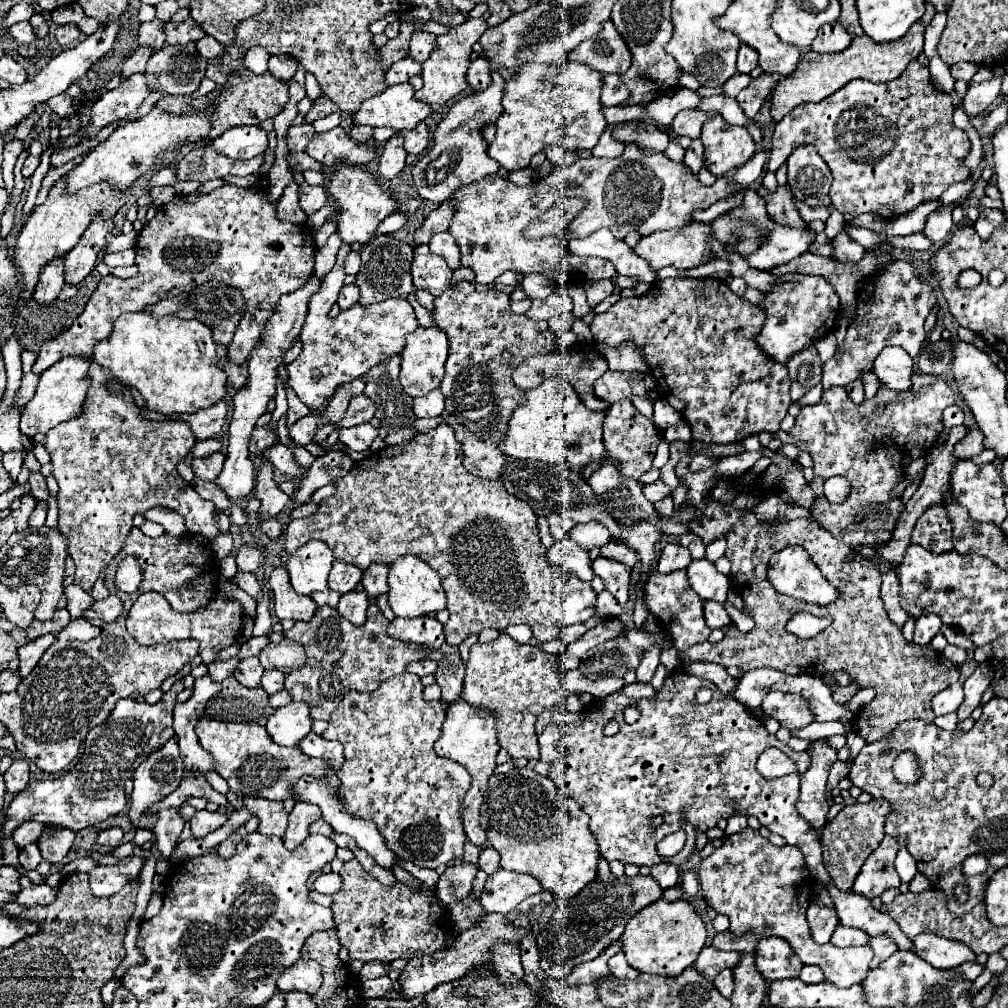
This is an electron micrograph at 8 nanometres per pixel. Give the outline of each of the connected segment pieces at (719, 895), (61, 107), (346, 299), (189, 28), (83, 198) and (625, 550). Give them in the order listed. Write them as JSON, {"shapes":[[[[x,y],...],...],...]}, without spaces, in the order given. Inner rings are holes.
{"shapes":[[[[746,827],[726,837],[724,845],[702,861],[698,881],[706,903],[730,919],[730,931],[734,935],[752,931],[756,937],[782,937],[804,965],[818,965],[826,981],[838,987],[852,987],[864,981],[864,973],[874,957],[870,945],[840,949],[834,945],[818,945],[810,935],[806,909],[814,895],[814,879],[800,849],[790,845],[774,847],[758,831]]],[[[60,93],[60,95],[56,95],[56,97],[52,97],[50,101],[48,101],[48,107],[54,111],[54,113],[58,113],[60,117],[68,117],[68,115],[72,115],[76,109],[72,107],[72,97],[68,95],[68,93]]],[[[344,285],[338,297],[340,309],[350,309],[354,303],[358,303],[358,287],[356,285]]],[[[186,19],[180,23],[168,21],[164,25],[164,33],[166,33],[166,43],[170,43],[170,45],[186,45],[186,43],[198,41],[206,35],[194,19]]],[[[58,179],[46,197],[46,203],[40,207],[34,207],[22,233],[16,239],[14,261],[24,277],[26,295],[30,297],[34,293],[40,269],[54,257],[66,255],[76,245],[76,241],[88,229],[88,225],[92,223],[92,219],[96,215],[100,215],[102,219],[114,219],[116,213],[124,207],[124,203],[126,203],[126,193],[120,189],[112,189],[112,185],[108,181],[100,181],[96,185],[76,191],[74,195],[68,195],[66,183],[62,179]]],[[[610,541],[608,545],[602,547],[602,557],[608,557],[608,559],[614,559],[614,561],[620,561],[628,567],[634,567],[634,563],[638,561],[638,553],[634,549],[630,549],[628,545],[624,543],[618,543],[618,541]]]]}

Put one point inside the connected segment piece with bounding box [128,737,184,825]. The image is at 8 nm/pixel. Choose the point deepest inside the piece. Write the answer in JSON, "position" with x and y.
{"position":[160,774]}

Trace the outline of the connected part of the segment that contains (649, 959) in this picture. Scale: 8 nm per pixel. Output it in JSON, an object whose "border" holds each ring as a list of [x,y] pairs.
{"border":[[[656,901],[636,913],[624,933],[622,933],[622,947],[626,961],[638,969],[640,973],[664,975],[664,977],[678,977],[686,967],[694,965],[698,953],[706,943],[706,927],[694,907],[684,901]]]}

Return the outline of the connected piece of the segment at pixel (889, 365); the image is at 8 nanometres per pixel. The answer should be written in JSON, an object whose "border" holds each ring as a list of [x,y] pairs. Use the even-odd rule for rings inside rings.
{"border":[[[886,347],[874,361],[874,373],[886,387],[896,391],[910,391],[914,361],[908,357],[908,353],[904,353],[904,349]]]}

